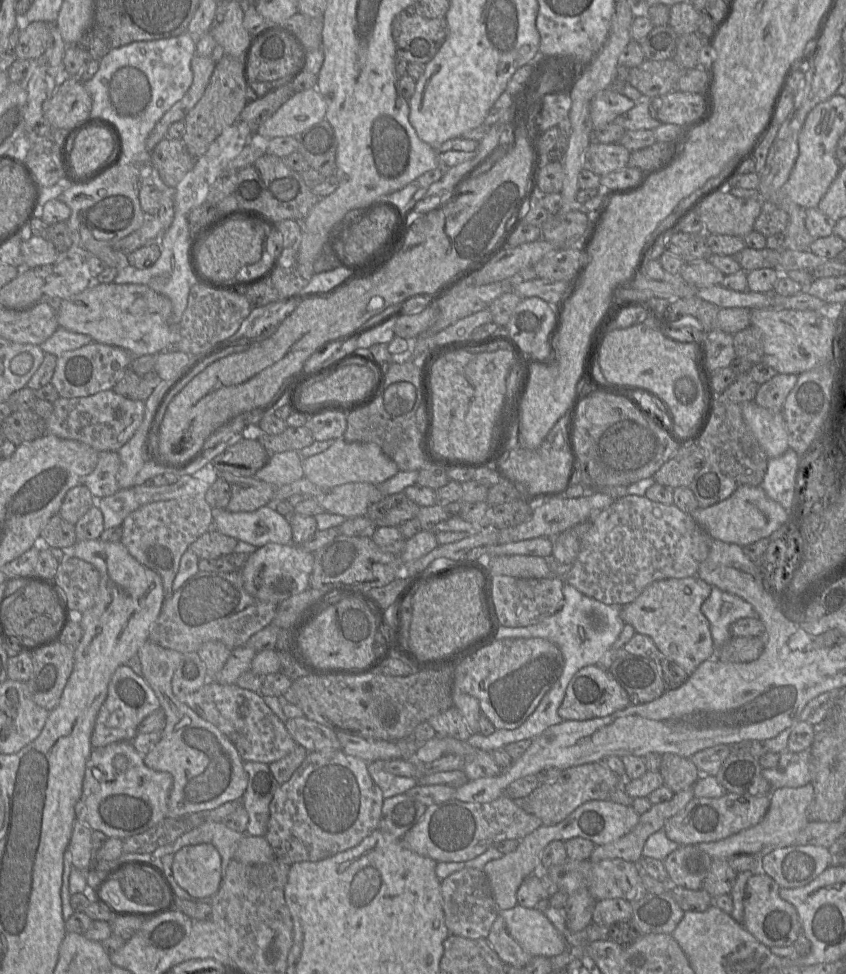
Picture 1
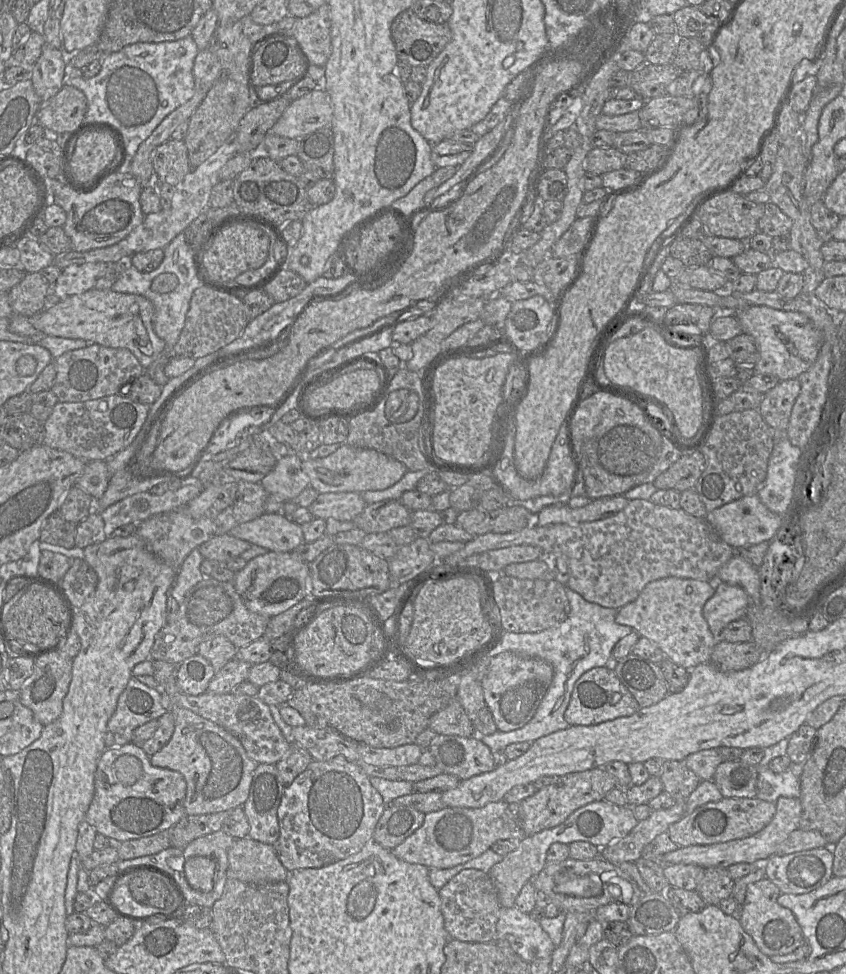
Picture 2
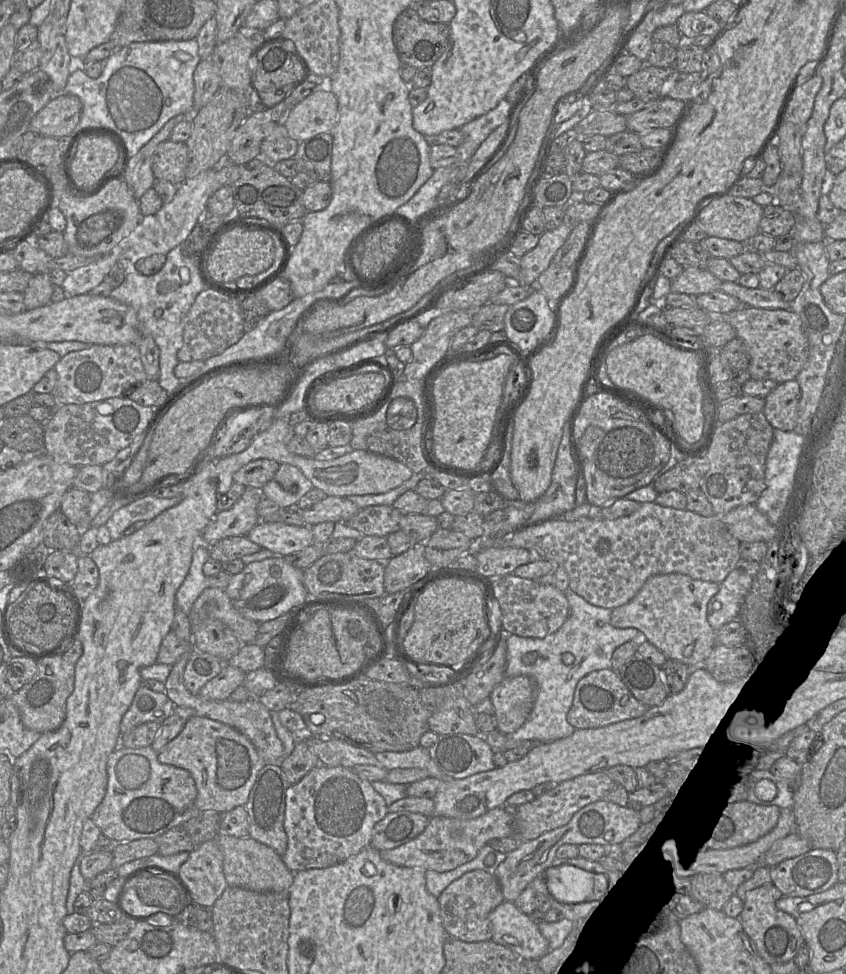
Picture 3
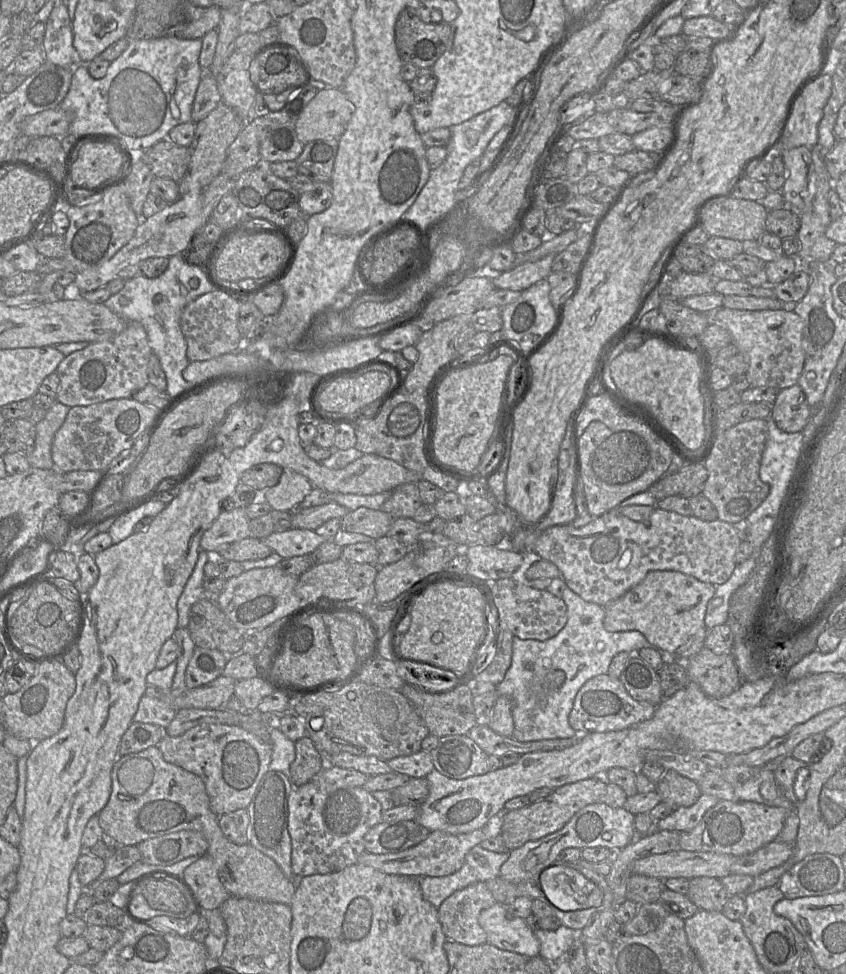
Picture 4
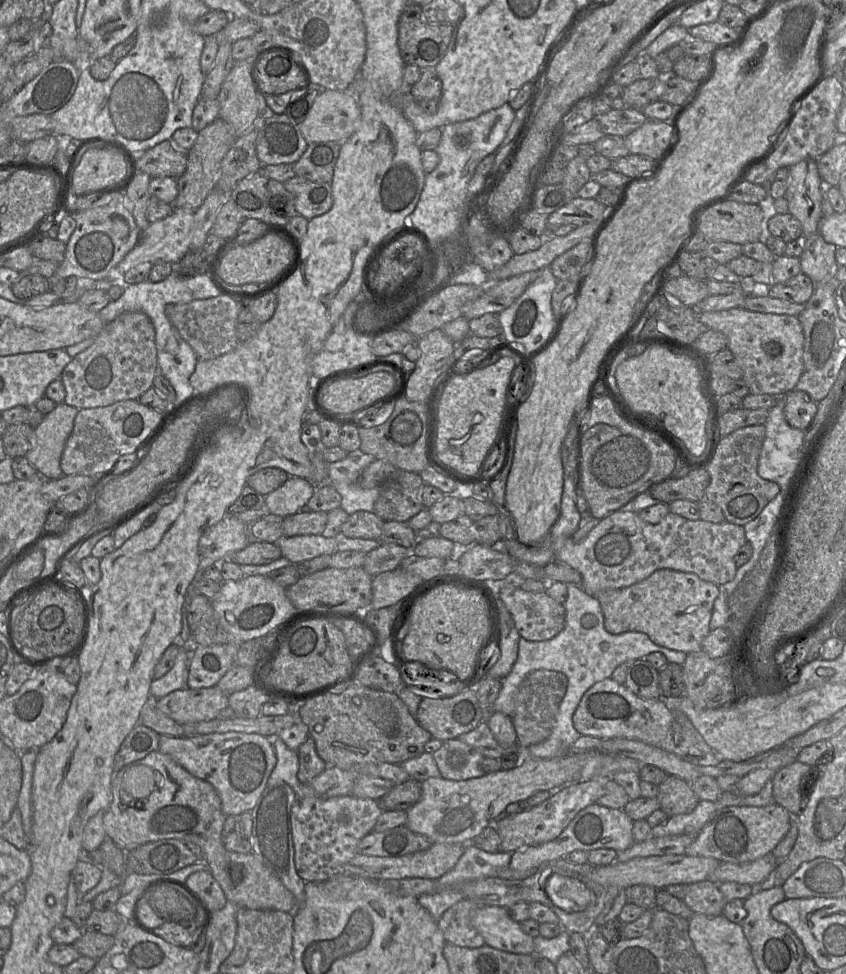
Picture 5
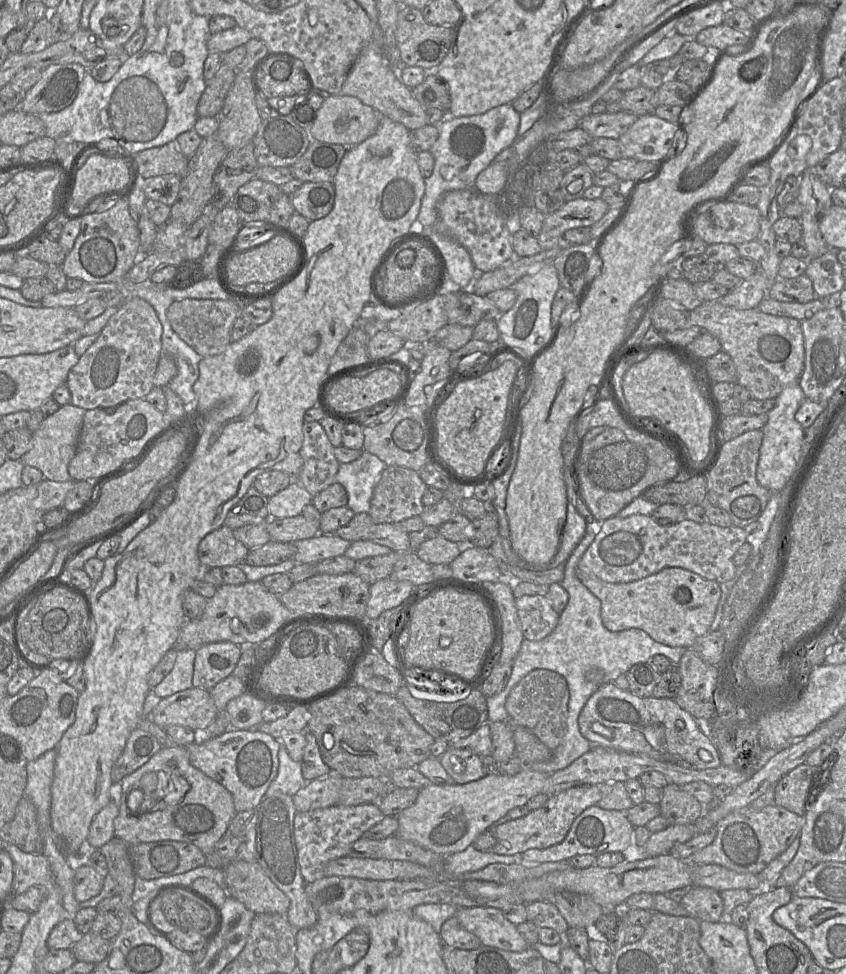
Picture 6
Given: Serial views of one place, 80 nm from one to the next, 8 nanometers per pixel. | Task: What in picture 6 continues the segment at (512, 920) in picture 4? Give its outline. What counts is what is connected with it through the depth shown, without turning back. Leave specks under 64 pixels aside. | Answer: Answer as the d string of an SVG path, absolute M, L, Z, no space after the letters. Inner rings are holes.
M458 907L455 916L465 930L480 939L482 945L512 952L521 952L530 947L517 930L517 925L510 922L499 908Z

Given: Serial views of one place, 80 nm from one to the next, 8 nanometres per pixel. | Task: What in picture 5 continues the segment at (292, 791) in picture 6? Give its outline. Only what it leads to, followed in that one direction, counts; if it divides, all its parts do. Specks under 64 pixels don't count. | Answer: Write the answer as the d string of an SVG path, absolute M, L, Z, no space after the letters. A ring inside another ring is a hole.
M279 735L267 737L271 739L276 754L276 765L267 781L266 786L276 785L279 782L287 783L297 795L301 782L298 780L299 758L296 751L291 750Z

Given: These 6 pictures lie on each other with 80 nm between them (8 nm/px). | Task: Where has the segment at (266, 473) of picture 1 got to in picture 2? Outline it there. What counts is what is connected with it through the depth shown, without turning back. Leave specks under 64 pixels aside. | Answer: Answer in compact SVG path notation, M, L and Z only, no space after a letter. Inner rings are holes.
M286 455L278 458L274 469L260 483L268 494L292 501L310 486L310 479L302 469L302 456Z

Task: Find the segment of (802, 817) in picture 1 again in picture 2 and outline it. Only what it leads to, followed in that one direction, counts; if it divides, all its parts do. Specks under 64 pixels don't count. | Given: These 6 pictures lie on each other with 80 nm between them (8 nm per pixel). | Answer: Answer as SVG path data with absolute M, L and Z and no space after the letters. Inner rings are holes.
M780 797L775 804L775 816L771 822L758 833L747 838L728 842L679 847L675 851L664 854L660 859L660 863L663 865L693 864L705 869L711 867L728 868L737 863L763 864L769 857L776 854L778 847L788 838L790 833L799 829L802 813L800 799Z

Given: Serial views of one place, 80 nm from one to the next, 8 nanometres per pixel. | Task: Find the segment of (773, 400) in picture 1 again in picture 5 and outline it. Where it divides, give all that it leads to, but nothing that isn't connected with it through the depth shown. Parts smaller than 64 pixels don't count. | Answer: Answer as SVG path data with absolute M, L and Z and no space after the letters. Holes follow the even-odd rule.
M792 390L785 396L784 416L787 423L805 431L817 413L817 402L800 390Z

